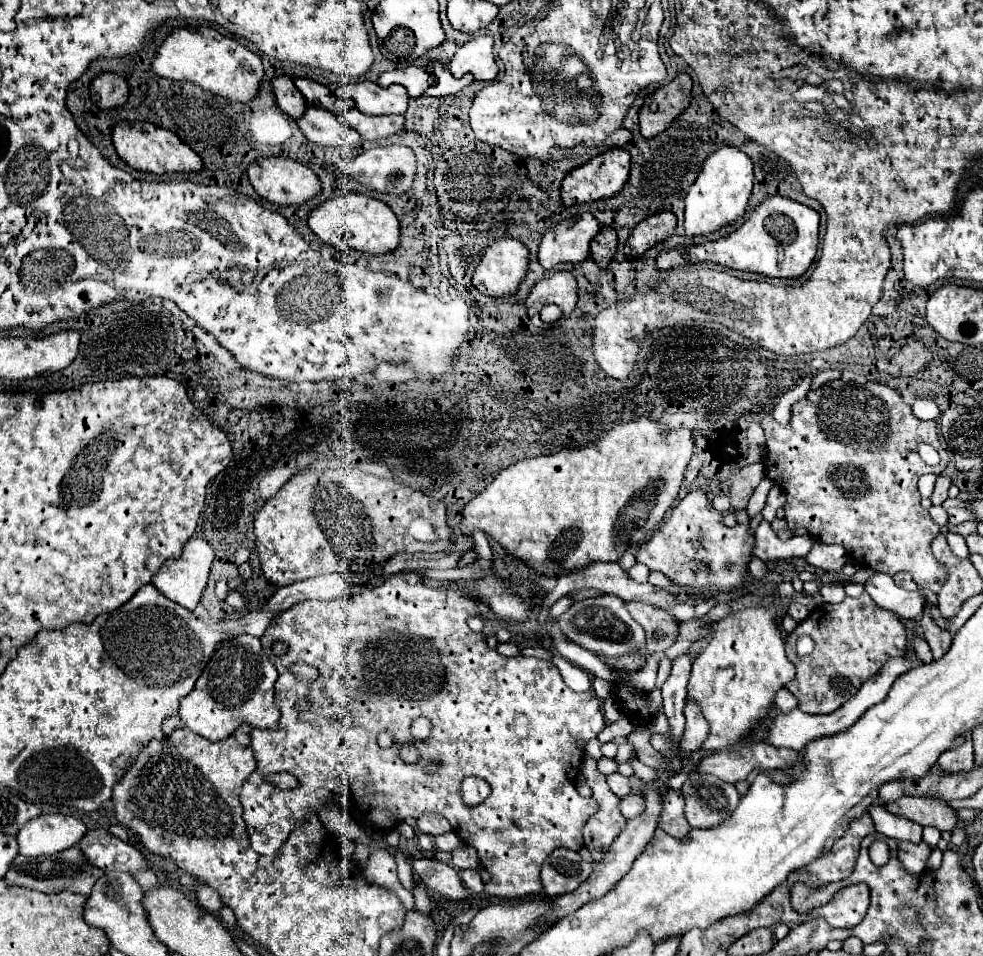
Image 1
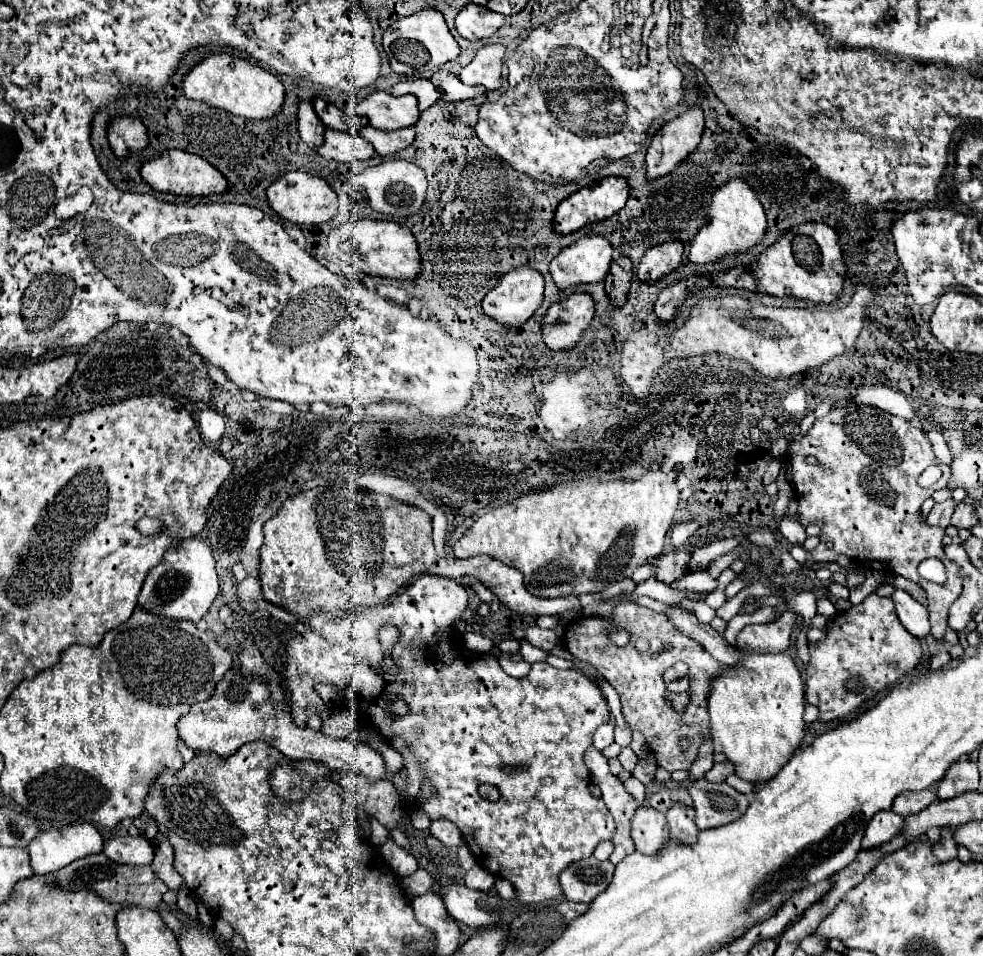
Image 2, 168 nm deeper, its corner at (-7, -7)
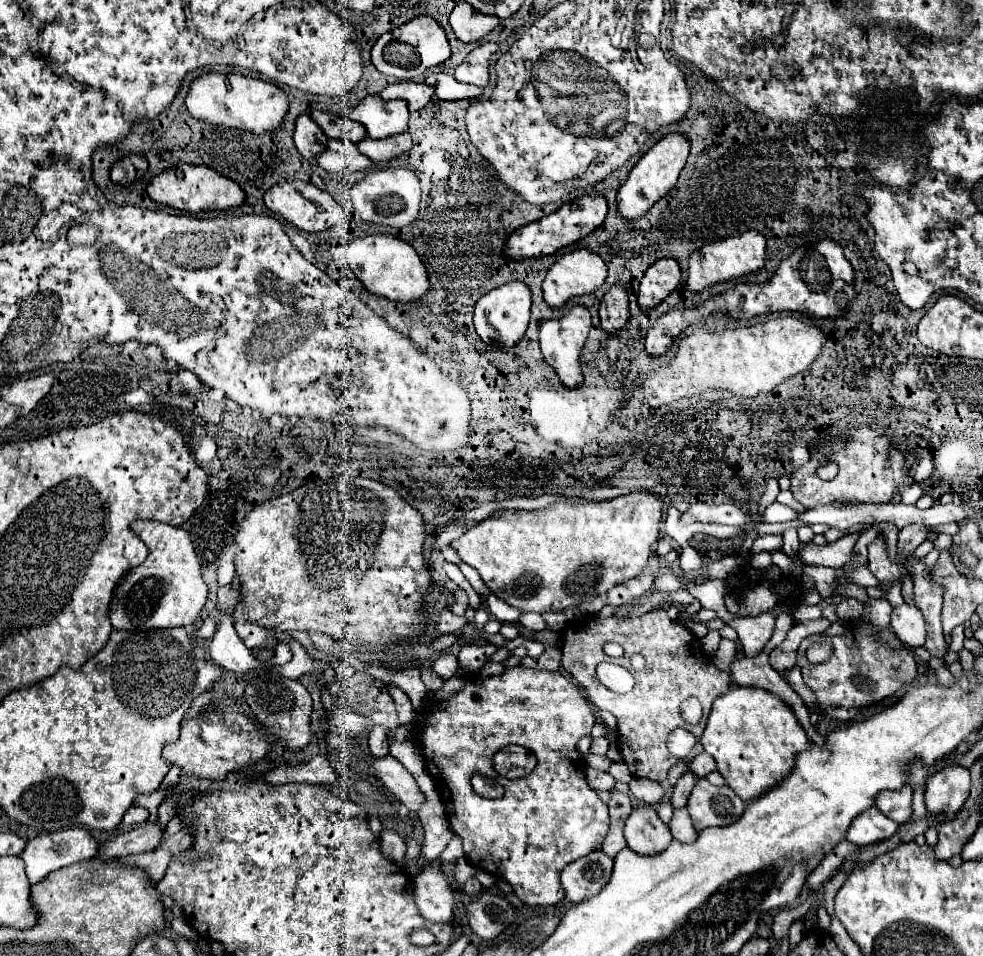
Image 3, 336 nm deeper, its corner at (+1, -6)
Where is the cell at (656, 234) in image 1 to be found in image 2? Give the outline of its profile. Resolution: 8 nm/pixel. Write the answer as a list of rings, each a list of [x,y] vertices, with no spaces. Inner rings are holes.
[[[678,239],[664,241],[660,245],[654,245],[654,247],[646,249],[644,257],[640,259],[640,263],[636,267],[636,277],[644,283],[658,281],[666,273],[680,267],[682,251],[684,251],[684,247]]]

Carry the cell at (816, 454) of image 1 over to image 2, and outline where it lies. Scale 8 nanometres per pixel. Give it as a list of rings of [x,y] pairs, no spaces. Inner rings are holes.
[[[832,407],[830,413],[814,421],[806,435],[786,437],[786,461],[792,469],[798,521],[804,527],[818,525],[822,529],[820,545],[812,551],[812,559],[828,563],[836,555],[846,555],[862,567],[890,569],[896,575],[916,581],[928,595],[932,635],[942,639],[948,627],[948,609],[962,593],[962,569],[944,557],[944,527],[928,525],[926,515],[920,511],[924,499],[936,489],[946,487],[952,475],[950,467],[936,459],[926,433],[910,421],[876,407]],[[930,465],[942,469],[942,479],[922,489],[918,477]],[[928,557],[944,563],[948,573],[946,583],[938,585],[916,573],[916,567]]]

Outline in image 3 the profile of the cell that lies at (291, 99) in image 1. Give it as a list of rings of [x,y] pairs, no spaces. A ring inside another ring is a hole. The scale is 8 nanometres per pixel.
[[[302,114],[296,118],[294,144],[306,160],[312,160],[320,152],[324,152],[328,138],[324,136],[324,132],[320,132],[320,126],[316,122],[312,122],[312,118],[308,114]]]

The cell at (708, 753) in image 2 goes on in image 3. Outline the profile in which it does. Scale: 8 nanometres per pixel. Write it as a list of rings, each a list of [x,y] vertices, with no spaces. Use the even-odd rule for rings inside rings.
[[[686,772],[686,774],[678,780],[678,784],[674,786],[672,796],[670,796],[672,808],[684,808],[684,806],[686,806],[688,796],[690,796],[690,792],[692,792],[692,788],[694,788],[694,782],[696,782],[696,776],[694,776],[692,772]]]

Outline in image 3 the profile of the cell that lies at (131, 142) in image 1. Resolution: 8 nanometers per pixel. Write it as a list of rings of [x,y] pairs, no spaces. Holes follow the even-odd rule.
[[[180,164],[170,170],[164,170],[160,176],[156,176],[148,186],[148,196],[164,206],[184,210],[184,212],[202,212],[202,210],[230,210],[238,208],[244,202],[244,190],[218,174],[212,168],[206,166],[192,166],[192,164]]]

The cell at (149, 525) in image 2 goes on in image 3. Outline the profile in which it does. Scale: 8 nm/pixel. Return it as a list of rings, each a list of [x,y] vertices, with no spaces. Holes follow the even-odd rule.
[[[144,520],[134,522],[132,530],[144,540],[150,554],[140,566],[132,568],[128,576],[116,586],[112,602],[110,602],[112,628],[114,630],[148,630],[148,628],[176,628],[176,626],[192,624],[198,618],[200,610],[204,608],[204,602],[208,598],[208,588],[202,580],[202,566],[194,552],[188,532],[162,522],[144,522]]]

